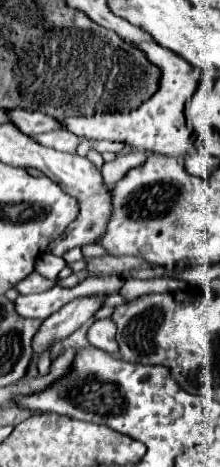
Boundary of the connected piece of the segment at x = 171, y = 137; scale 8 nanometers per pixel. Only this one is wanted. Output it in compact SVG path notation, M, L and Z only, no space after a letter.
M139 42L135 46L139 50L143 48L147 60L159 68L159 72L161 72L159 90L135 110L93 114L93 116L73 116L73 118L65 118L61 122L63 128L81 136L81 138L127 142L135 150L157 152L157 154L165 154L165 156L173 156L173 158L197 152L197 146L193 144L193 134L185 122L185 114L183 114L185 106L183 104L197 90L199 70L193 70L193 66L189 62L185 62L181 56L173 54L171 50L167 50L155 42Z

